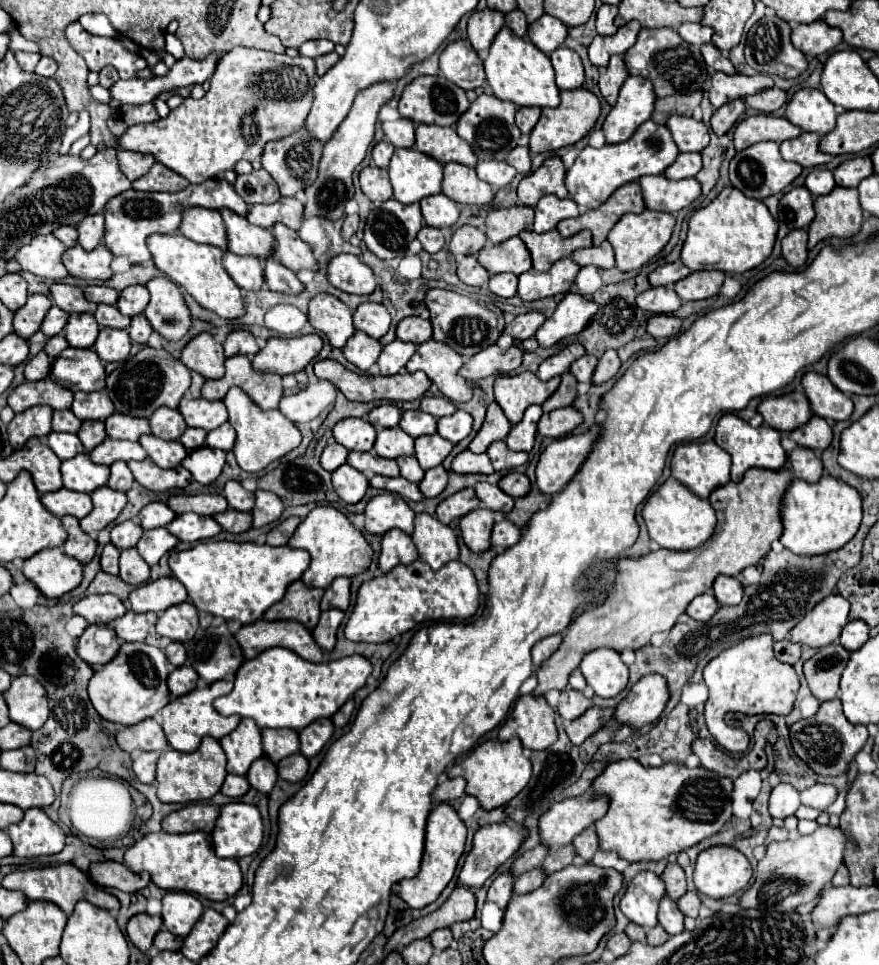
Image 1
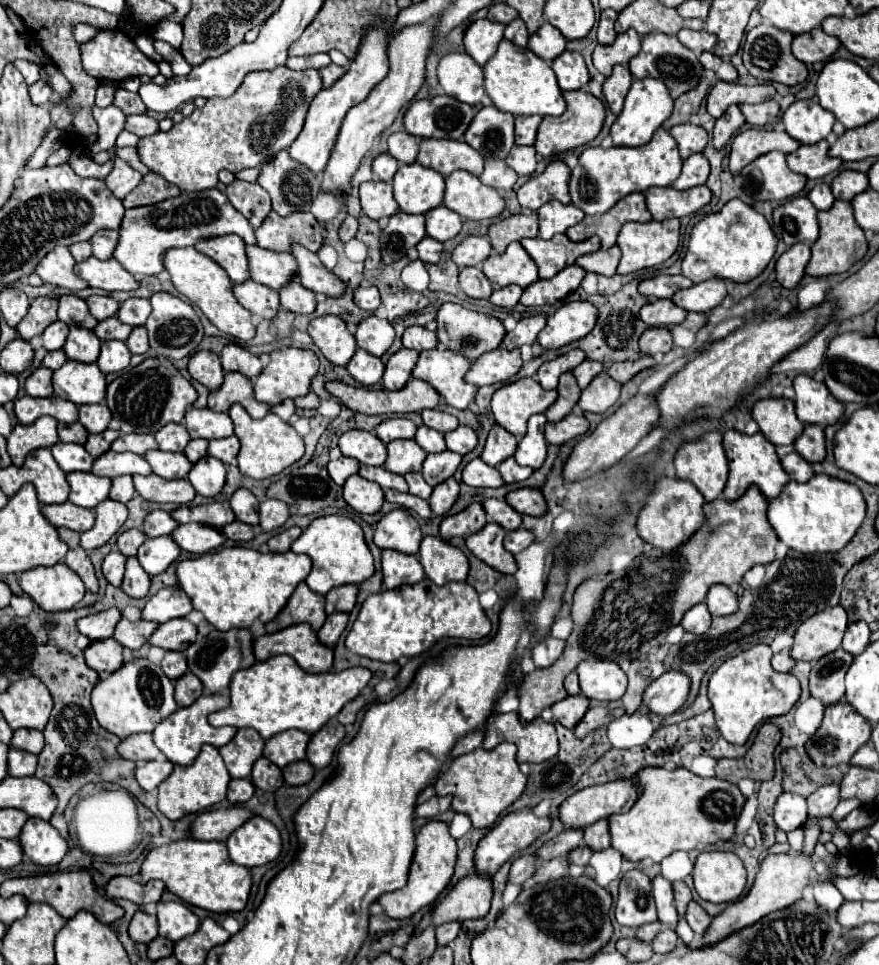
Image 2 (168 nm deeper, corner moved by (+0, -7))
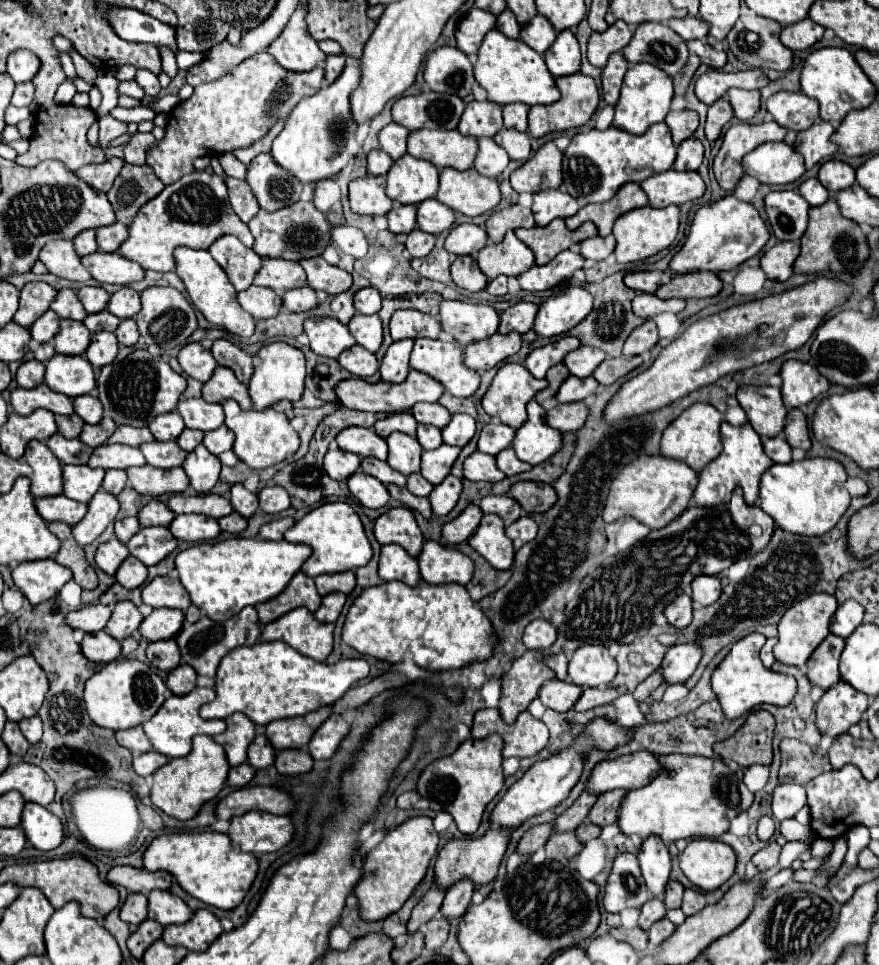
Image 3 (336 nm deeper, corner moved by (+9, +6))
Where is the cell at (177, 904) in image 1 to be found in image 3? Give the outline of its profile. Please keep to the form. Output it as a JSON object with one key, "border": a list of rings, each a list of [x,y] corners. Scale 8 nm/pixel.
{"border":[[[153,890],[149,894],[149,918],[163,926],[183,924],[191,918],[191,910],[179,896],[167,890]]]}

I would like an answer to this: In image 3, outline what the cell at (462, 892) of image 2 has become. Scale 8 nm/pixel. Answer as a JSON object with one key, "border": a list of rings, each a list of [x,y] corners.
{"border":[[[489,828],[483,836],[479,838],[467,838],[467,840],[453,840],[445,848],[441,848],[439,858],[435,862],[435,888],[449,890],[457,880],[469,878],[473,880],[475,886],[485,886],[497,876],[497,868],[501,864],[501,858],[505,854],[507,842],[509,842],[511,830],[497,830]]]}

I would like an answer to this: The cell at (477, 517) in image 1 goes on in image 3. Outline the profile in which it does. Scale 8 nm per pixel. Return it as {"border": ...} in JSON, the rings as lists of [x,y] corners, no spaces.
{"border":[[[483,514],[477,532],[467,540],[473,550],[477,550],[493,568],[507,570],[513,564],[515,550],[513,542],[505,536],[505,524],[499,516]]]}

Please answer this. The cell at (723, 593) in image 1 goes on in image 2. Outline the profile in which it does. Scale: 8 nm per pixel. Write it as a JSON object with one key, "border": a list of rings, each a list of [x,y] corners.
{"border":[[[712,585],[706,595],[706,605],[712,615],[724,617],[724,615],[730,615],[738,609],[738,597],[726,585]]]}

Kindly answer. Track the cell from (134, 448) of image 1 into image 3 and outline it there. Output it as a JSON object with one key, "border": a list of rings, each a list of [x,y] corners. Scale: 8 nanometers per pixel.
{"border":[[[103,444],[97,446],[87,462],[91,468],[123,468],[127,470],[129,466],[143,466],[145,458],[139,448],[125,446],[125,444]]]}

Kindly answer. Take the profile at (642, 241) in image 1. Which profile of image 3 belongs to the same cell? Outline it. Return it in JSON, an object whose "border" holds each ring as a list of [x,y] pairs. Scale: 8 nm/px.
{"border":[[[643,206],[637,210],[625,212],[623,216],[619,216],[615,220],[615,226],[613,226],[613,234],[617,240],[613,254],[615,254],[617,262],[621,262],[621,264],[645,260],[645,258],[665,250],[667,246],[671,246],[671,242],[677,236],[677,230],[679,230],[679,206],[667,206],[667,208]]]}

